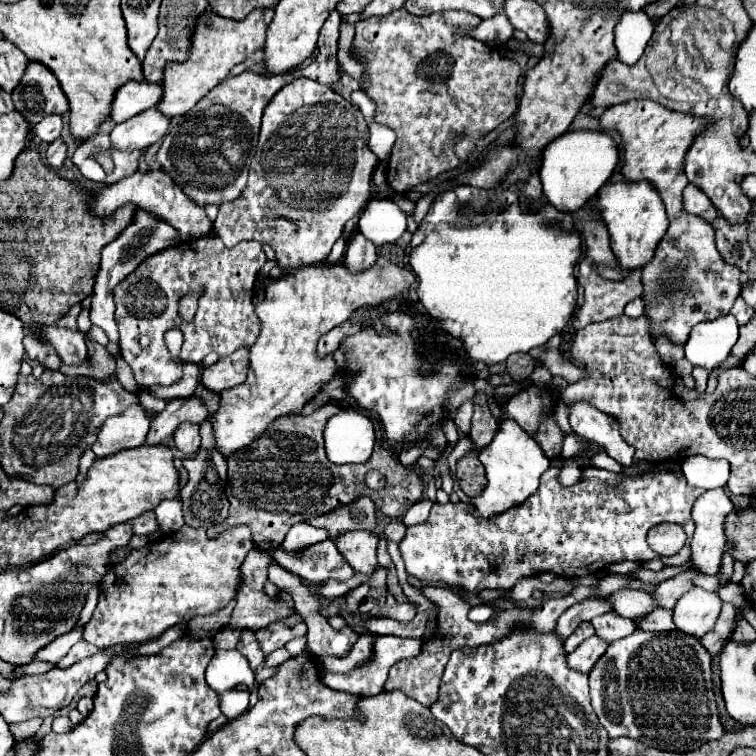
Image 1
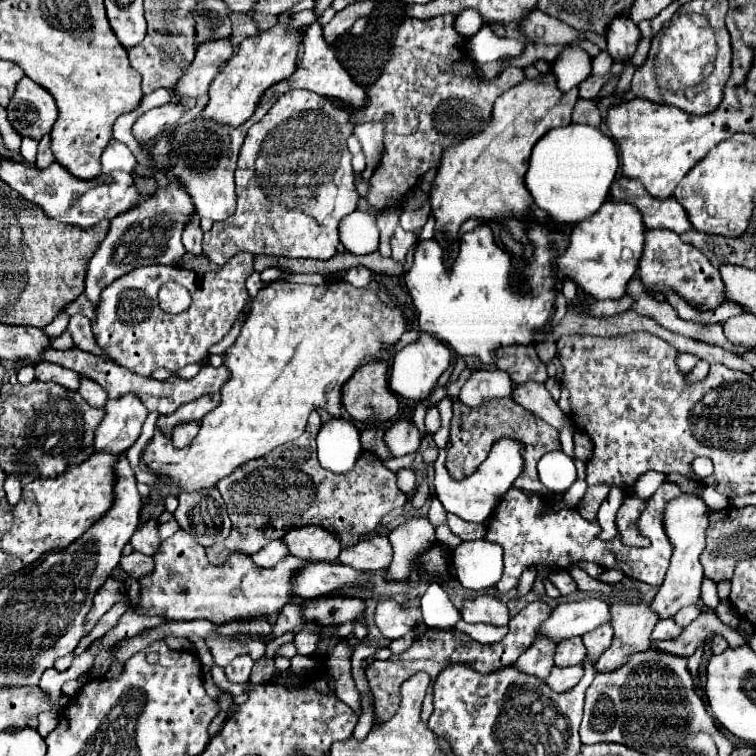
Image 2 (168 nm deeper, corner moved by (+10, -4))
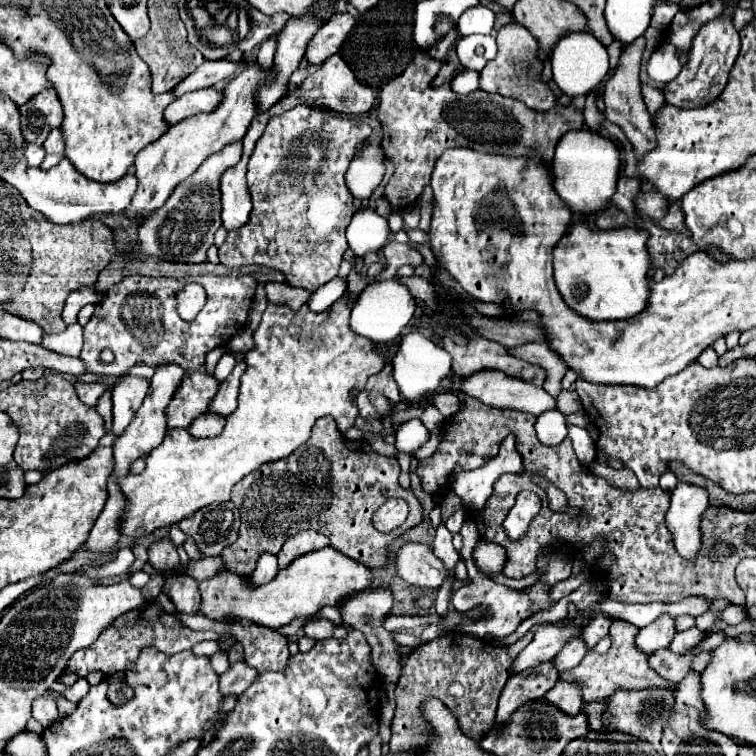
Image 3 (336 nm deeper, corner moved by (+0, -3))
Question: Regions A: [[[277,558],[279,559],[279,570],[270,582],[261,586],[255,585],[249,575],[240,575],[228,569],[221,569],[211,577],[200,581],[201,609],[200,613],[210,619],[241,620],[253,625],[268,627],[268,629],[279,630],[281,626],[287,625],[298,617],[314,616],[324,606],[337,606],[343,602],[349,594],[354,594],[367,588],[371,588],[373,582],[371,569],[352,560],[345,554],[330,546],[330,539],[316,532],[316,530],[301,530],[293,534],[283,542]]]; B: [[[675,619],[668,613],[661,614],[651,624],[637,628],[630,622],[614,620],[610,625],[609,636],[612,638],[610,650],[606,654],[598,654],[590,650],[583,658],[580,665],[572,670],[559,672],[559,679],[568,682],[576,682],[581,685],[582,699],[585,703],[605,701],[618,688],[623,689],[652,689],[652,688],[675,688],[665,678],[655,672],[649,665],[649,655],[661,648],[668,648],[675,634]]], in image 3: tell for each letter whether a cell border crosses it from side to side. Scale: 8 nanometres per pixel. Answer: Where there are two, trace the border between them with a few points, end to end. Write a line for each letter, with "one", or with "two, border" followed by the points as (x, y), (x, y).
A: two, border (329, 546), (307, 551), (279, 569)
B: two, border (639, 629), (635, 635), (635, 643), (648, 655)

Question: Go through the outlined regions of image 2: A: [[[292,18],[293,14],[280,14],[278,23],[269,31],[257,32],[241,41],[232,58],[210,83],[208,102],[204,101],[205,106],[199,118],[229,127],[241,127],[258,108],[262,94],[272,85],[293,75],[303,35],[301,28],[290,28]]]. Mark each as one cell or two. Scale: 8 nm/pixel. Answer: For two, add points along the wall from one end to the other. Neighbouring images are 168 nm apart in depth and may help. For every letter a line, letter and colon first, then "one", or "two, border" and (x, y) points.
A: one

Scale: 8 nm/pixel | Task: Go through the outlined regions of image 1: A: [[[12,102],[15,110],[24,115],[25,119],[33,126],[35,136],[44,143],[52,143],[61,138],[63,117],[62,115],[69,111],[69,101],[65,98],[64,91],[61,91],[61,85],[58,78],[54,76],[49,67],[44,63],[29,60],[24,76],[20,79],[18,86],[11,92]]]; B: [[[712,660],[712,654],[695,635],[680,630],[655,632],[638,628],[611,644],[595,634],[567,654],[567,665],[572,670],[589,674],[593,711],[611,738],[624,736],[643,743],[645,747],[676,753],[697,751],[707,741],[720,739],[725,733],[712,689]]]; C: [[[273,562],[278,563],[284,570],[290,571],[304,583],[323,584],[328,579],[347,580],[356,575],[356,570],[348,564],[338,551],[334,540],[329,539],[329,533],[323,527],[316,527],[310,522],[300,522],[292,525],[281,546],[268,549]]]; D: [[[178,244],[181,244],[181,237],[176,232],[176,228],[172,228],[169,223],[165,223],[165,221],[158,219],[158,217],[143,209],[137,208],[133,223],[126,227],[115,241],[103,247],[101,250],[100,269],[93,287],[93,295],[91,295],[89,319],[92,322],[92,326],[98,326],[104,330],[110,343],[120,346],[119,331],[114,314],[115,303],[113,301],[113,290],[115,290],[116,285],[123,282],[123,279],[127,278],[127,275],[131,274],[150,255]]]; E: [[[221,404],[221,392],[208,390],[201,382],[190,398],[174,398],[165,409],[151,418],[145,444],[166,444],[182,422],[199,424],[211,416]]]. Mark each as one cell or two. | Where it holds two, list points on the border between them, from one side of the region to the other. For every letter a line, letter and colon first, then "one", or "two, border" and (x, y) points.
A: two, border (61, 115), (55, 112), (46, 114), (33, 126)
B: two, border (609, 644), (588, 671), (589, 673)
C: two, border (328, 539), (314, 542), (296, 553), (291, 553), (280, 546)
D: one
E: two, border (190, 396), (198, 397), (211, 414)

